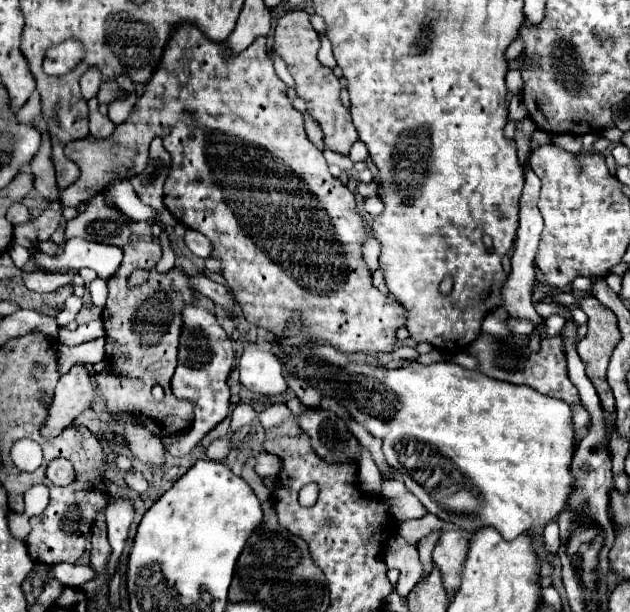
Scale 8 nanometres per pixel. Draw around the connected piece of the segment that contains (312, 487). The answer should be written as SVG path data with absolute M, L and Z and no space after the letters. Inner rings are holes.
M316 483L308 484L302 487L299 492L299 503L304 507L311 507L318 498L318 485Z

